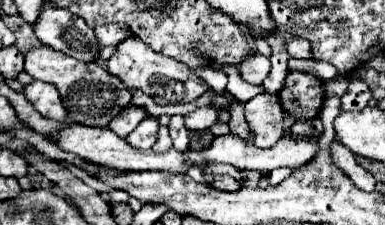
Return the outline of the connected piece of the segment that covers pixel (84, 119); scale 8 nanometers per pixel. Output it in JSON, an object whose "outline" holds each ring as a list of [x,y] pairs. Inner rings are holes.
{"outline":[[[39,46],[27,52],[25,72],[43,82],[53,82],[61,94],[67,116],[83,126],[107,128],[109,122],[131,102],[131,90],[125,88],[119,78],[111,76],[99,62],[77,62],[51,46]]]}

